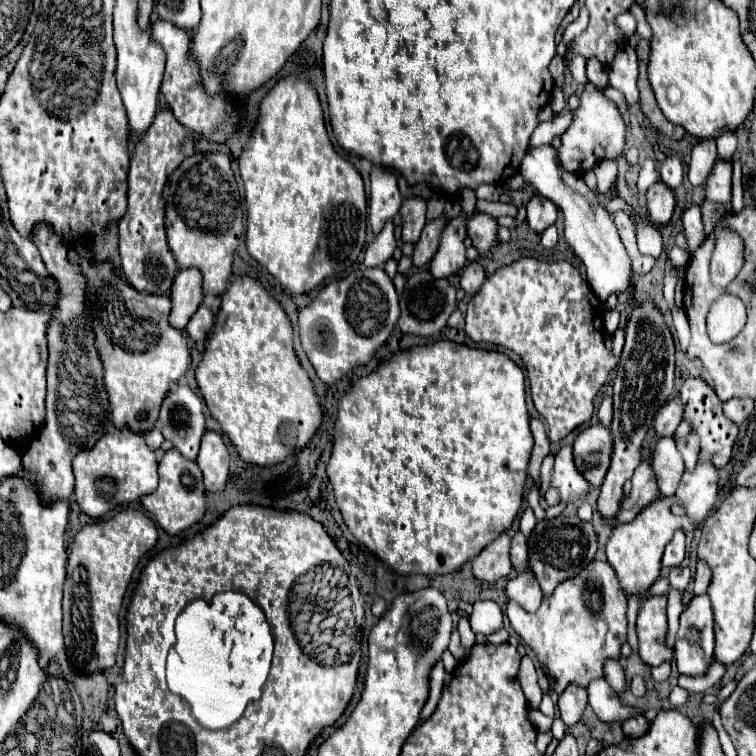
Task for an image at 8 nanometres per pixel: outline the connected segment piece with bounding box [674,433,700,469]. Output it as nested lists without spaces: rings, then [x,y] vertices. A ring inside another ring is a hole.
[[[692,433],[686,435],[686,437],[676,437],[674,435],[674,441],[676,441],[676,447],[678,447],[678,451],[680,451],[682,459],[684,459],[684,465],[688,469],[692,469],[696,465],[698,451],[700,451],[700,447],[696,445],[696,437],[692,437]]]

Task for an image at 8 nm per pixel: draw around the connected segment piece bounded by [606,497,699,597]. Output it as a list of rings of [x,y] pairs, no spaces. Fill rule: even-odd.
[[[660,497],[660,501],[654,501],[644,511],[640,511],[632,523],[616,525],[612,531],[612,537],[608,539],[608,545],[606,545],[608,563],[616,571],[620,589],[624,589],[626,597],[632,597],[632,595],[646,597],[648,589],[660,575],[662,553],[664,553],[664,547],[668,545],[668,541],[672,539],[674,531],[681,529],[693,533],[699,528],[698,523],[692,523],[686,516],[674,515],[670,507],[672,507],[670,499]]]

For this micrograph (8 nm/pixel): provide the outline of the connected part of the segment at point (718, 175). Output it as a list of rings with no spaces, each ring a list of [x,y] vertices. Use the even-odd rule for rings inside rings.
[[[716,161],[712,175],[706,183],[706,199],[722,205],[730,205],[732,191],[732,165],[730,161]]]

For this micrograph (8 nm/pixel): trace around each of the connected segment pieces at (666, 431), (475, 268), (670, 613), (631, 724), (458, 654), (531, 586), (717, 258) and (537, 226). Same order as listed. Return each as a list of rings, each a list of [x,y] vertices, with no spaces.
[[[678,395],[670,397],[668,403],[660,409],[660,413],[656,415],[656,423],[654,423],[654,429],[660,437],[672,437],[678,423],[682,421],[682,409],[680,409],[680,399]]]
[[[470,263],[464,271],[462,271],[462,277],[460,277],[460,287],[470,293],[470,295],[476,295],[480,291],[480,285],[486,281],[486,273],[484,273],[484,267],[480,263]]]
[[[671,590],[667,594],[667,620],[668,620],[668,635],[667,640],[670,645],[674,645],[676,633],[679,628],[679,618],[684,609],[682,604],[682,593],[676,590]]]
[[[640,715],[642,719],[644,719],[644,727],[636,727],[636,723],[638,723],[638,719],[630,719],[630,721],[626,721],[624,723],[624,733],[626,733],[626,737],[640,737],[640,735],[644,735],[648,729],[650,729],[650,721],[644,717],[644,715]]]
[[[456,629],[452,631],[448,649],[450,649],[450,653],[452,653],[452,655],[454,655],[458,661],[462,661],[462,659],[468,655],[468,653],[466,653],[466,649],[462,647],[462,643],[460,643],[460,633],[458,633]]]
[[[526,571],[514,579],[510,579],[504,587],[508,599],[520,603],[526,611],[536,611],[542,601],[542,589],[532,571]]]
[[[718,227],[718,241],[710,263],[710,275],[716,285],[722,289],[736,277],[736,273],[742,269],[742,241],[736,233],[726,231],[724,227]]]
[[[532,195],[532,199],[528,201],[526,223],[530,225],[532,231],[542,233],[544,229],[548,229],[550,225],[556,223],[556,213],[558,213],[558,209],[554,207],[552,201],[548,201],[540,195]]]

